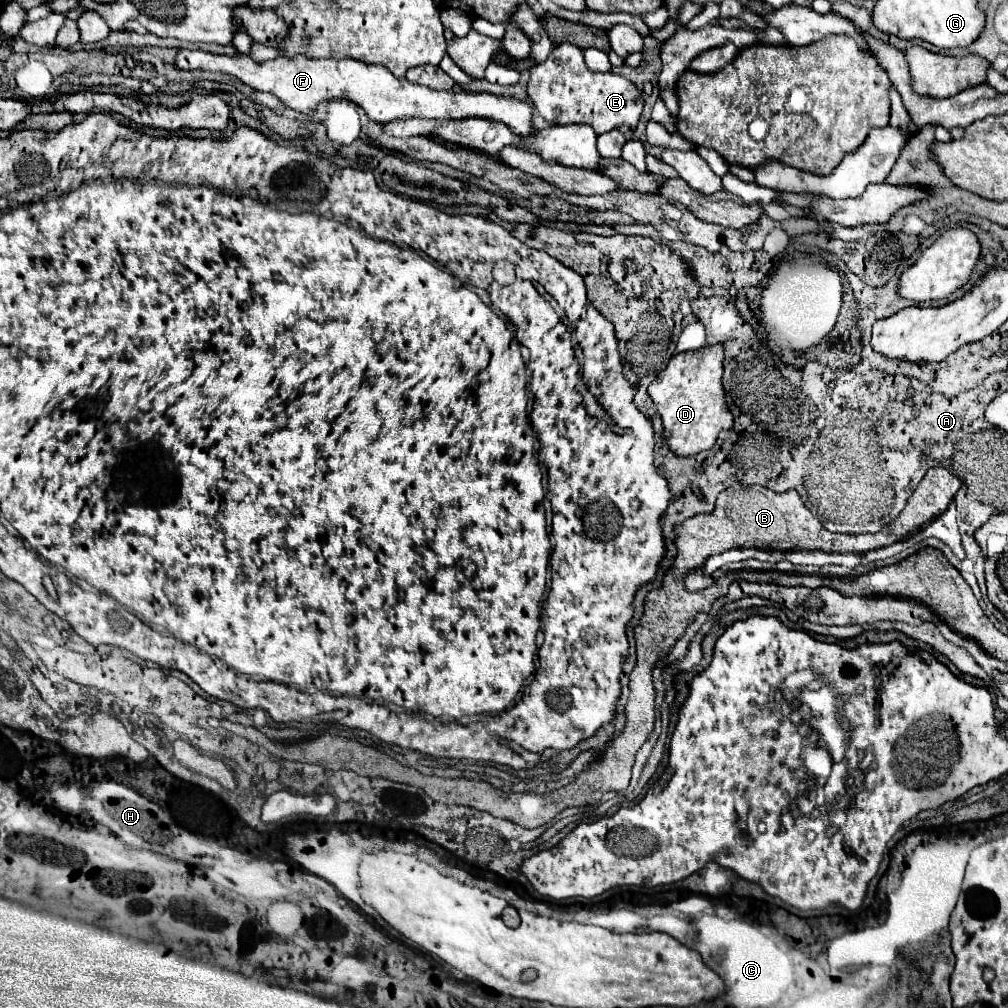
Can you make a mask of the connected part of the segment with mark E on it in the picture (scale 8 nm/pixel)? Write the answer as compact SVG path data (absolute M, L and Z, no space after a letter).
M556 45L548 59L530 69L528 99L536 105L538 113L550 125L572 125L586 123L600 135L614 127L638 125L644 109L644 93L626 77L618 73L596 73L584 65L582 49L574 45Z

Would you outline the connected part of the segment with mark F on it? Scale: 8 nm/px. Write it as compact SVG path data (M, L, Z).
M178 49L174 65L184 71L202 69L202 71L220 71L240 79L244 85L256 91L270 91L288 107L312 115L316 107L324 101L346 99L364 109L364 113L376 123L388 123L402 117L422 117L422 119L464 119L464 117L488 117L492 121L506 123L516 133L530 133L532 105L530 101L520 101L508 95L492 95L492 93L452 93L452 91L432 91L428 87L412 85L406 79L396 79L382 65L364 65L352 59L310 59L306 55L276 57L272 61L256 63L248 55L212 55L206 51Z

